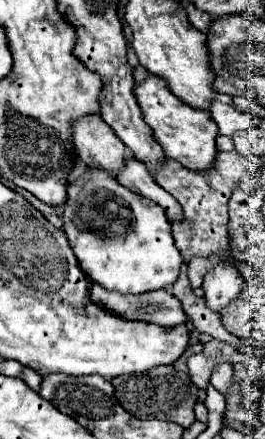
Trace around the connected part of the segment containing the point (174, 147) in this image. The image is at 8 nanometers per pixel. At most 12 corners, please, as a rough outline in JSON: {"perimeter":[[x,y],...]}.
{"perimeter":[[155,75],[139,87],[147,125],[169,159],[215,165],[219,127]]}

